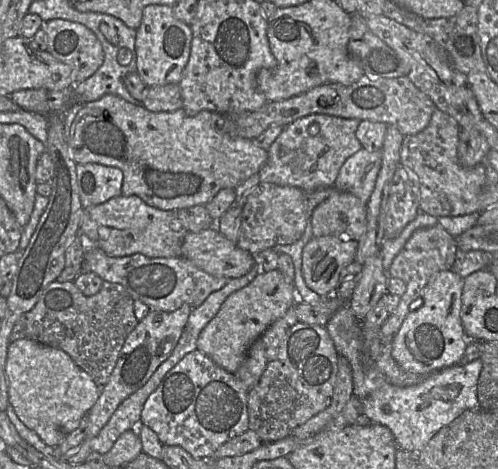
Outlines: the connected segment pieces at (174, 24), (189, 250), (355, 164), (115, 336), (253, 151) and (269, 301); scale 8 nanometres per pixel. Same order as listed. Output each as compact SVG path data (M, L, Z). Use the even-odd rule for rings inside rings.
M148 5L143 9L142 20L136 29L135 51L137 73L147 87L179 84L182 71L190 57L191 26L177 19L173 6Z
M216 227L188 232L182 257L210 275L228 279L246 275L256 264L252 254L225 238Z
M363 147L342 165L334 187L358 197L363 203L373 193L382 162L382 152L370 152Z
M54 281L46 287L46 289L41 294L35 306L30 311L24 313L18 319L18 321L15 323L11 331L9 340L11 343L11 342L14 342L20 339L29 339L29 340L33 340L37 343L40 343L46 346L50 346L53 348L58 348L58 349L63 350L72 358L72 360L77 366L79 366L82 370L84 370L86 373L88 373L92 377L92 379L94 380L94 382L96 383L98 387L99 392L101 393L102 390L105 388L105 386L109 382L110 376L116 366L121 349L124 345L124 342L127 336L135 329L138 322L139 321L137 320L135 313L134 313L134 299L127 292L127 290L120 284L104 281L100 291L97 294L93 296L86 296L79 290L76 284L72 281L67 281L67 282Z
M106 94L96 101L87 103L74 103L64 111L64 139L70 150L70 154L77 163L98 163L105 166L119 168L123 173L123 196L137 196L146 204L160 210L178 211L196 205L206 205L223 188L235 189L253 174L259 173L260 169L267 160L268 152L259 147L253 139L231 137L228 133L218 128L217 121L223 118L222 114L203 110L195 116L188 116L183 108L173 112L152 112L147 110L142 104L132 104L113 94Z
M279 269L260 272L251 283L228 296L215 317L200 332L197 350L224 370L236 372L252 343L294 305L294 290L295 286L286 282Z

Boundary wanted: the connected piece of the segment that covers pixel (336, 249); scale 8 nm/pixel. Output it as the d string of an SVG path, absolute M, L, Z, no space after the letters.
M313 237L303 248L302 274L307 286L320 296L330 296L335 292L342 270L355 261L358 241L346 237Z

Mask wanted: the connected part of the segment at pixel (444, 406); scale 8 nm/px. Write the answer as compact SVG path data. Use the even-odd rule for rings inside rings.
M349 299L349 304L339 308L325 327L335 349L350 362L353 394L361 400L363 414L368 416L372 423L388 427L394 435L397 448L421 452L442 427L451 424L467 410L479 410L477 383L482 370L480 359L428 374L423 382L416 385L396 386L387 380L372 361L363 332L363 321L354 315Z

